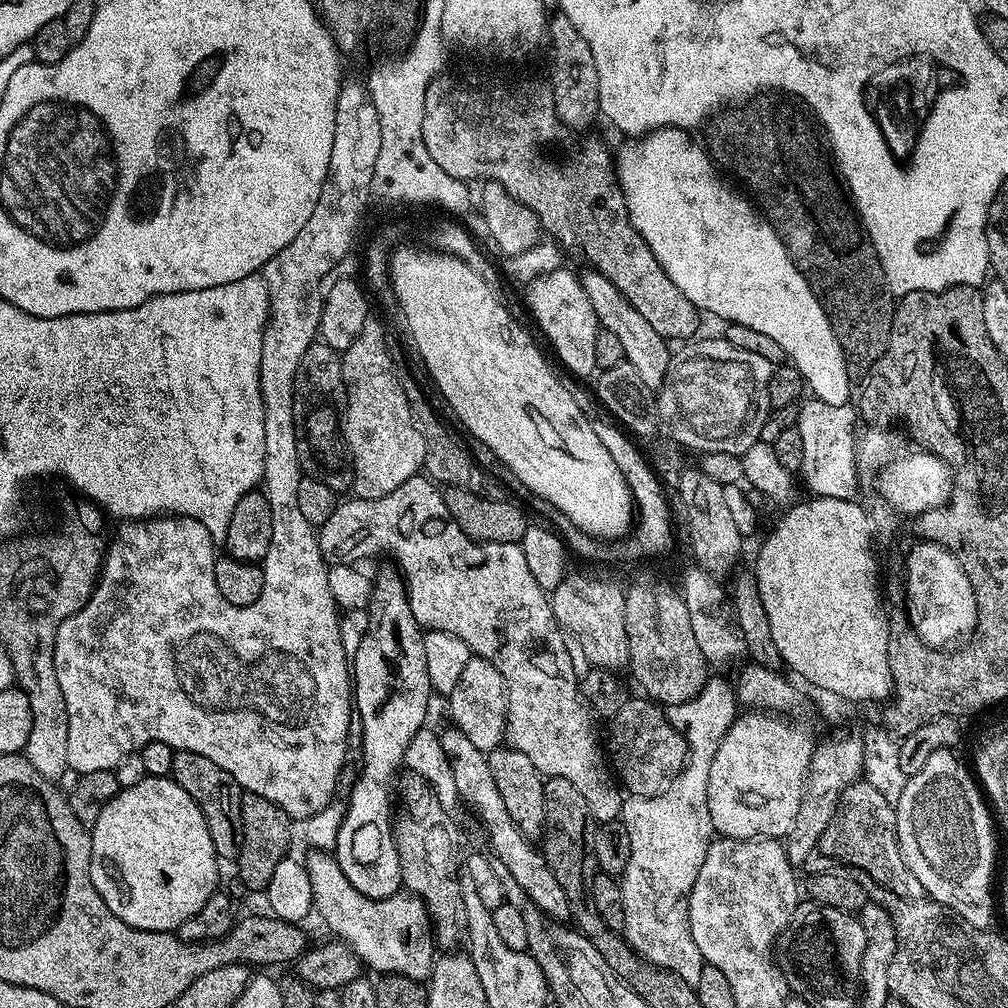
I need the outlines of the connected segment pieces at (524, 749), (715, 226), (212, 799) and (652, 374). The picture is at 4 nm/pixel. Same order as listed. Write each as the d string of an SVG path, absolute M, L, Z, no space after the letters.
M417 474L406 478L398 490L373 500L341 499L334 514L319 525L320 553L325 564L355 565L360 556L360 520L368 520L364 528L364 540L372 548L389 548L396 555L399 571L408 589L408 601L414 618L421 629L429 632L454 634L462 638L475 655L488 660L502 674L508 691L508 717L504 739L507 747L518 750L538 766L545 777L557 776L574 782L578 790L588 798L588 811L599 823L621 819L625 793L614 779L603 751L596 749L596 724L593 713L580 695L578 672L572 665L573 653L568 651L565 633L552 613L549 593L534 582L530 566L526 566L526 554L519 544L471 540L450 518L441 489L427 475Z
M655 128L652 132L639 137L635 142L624 142L628 144L621 146L620 153L618 151L615 153L616 179L620 182L620 189L628 207L628 217L634 230L644 239L646 246L650 246L654 258L658 258L662 270L666 270L670 282L674 282L674 286L678 286L678 290L682 290L682 294L686 294L686 298L690 298L690 302L697 310L704 314L709 312L712 316L721 316L724 322L750 326L750 330L762 330L762 334L774 338L774 342L778 342L778 346L782 346L785 357L795 364L797 370L802 374L807 391L815 399L828 403L830 406L842 406L849 403L854 396L854 382L846 374L842 346L838 346L838 338L826 318L824 307L821 306L815 290L808 285L808 279L794 266L786 246L780 241L771 224L762 218L761 213L754 207L753 201L747 195L739 196L738 193L731 192L724 185L723 178L725 179L725 177L718 171L717 165L708 152L700 144L696 145L688 136L691 135L683 128Z
M177 752L172 754L173 780L198 802L198 810L206 818L206 826L210 830L210 842L214 842L214 850L221 861L235 861L242 850L242 806L240 805L241 786L222 766L210 762L210 758L202 758L202 754L193 752Z
M588 270L588 273L580 276L580 285L586 290L586 298L590 298L590 306L594 306L597 325L610 330L610 334L616 335L618 342L622 342L626 363L638 370L638 378L642 378L645 386L649 390L659 390L668 369L669 341L660 336L658 330L654 330L654 326L650 326L650 322L646 322L646 318L638 314L638 310L634 310L634 306L630 306L628 299L614 287L610 278L598 271Z

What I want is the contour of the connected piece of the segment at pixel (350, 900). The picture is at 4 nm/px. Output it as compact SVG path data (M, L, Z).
M315 850L308 853L310 854L308 860L306 859L306 867L310 874L314 912L317 917L320 915L324 919L325 926L332 931L331 935L352 948L356 960L359 963L369 964L376 974L391 974L414 978L421 982L427 981L432 974L432 965L438 959L438 949L434 943L428 911L424 908L420 897L413 896L407 890L401 890L390 898L371 900L358 894L358 890L354 890L354 886L346 882L346 874L342 874L335 855Z

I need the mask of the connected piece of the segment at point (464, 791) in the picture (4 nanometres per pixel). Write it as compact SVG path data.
M448 726L445 732L441 731L439 738L442 742L442 754L446 754L446 758L450 762L450 771L454 773L454 786L458 786L459 803L461 805L469 804L480 815L480 824L484 827L485 834L488 835L489 846L492 847L491 855L498 861L499 867L506 873L507 879L518 882L518 886L522 886L526 898L530 898L533 906L539 912L544 913L545 917L554 922L567 921L571 917L572 911L565 891L562 890L558 880L554 878L554 872L550 870L543 851L536 849L535 852L532 849L535 848L533 841L525 838L518 830L518 826L514 826L514 822L510 822L510 814L506 814L506 806L498 795L498 786L494 786L494 778L490 774L488 757L485 752L478 750L478 746L471 744L470 738L466 738L466 734L462 734L462 730L458 730L454 726Z

